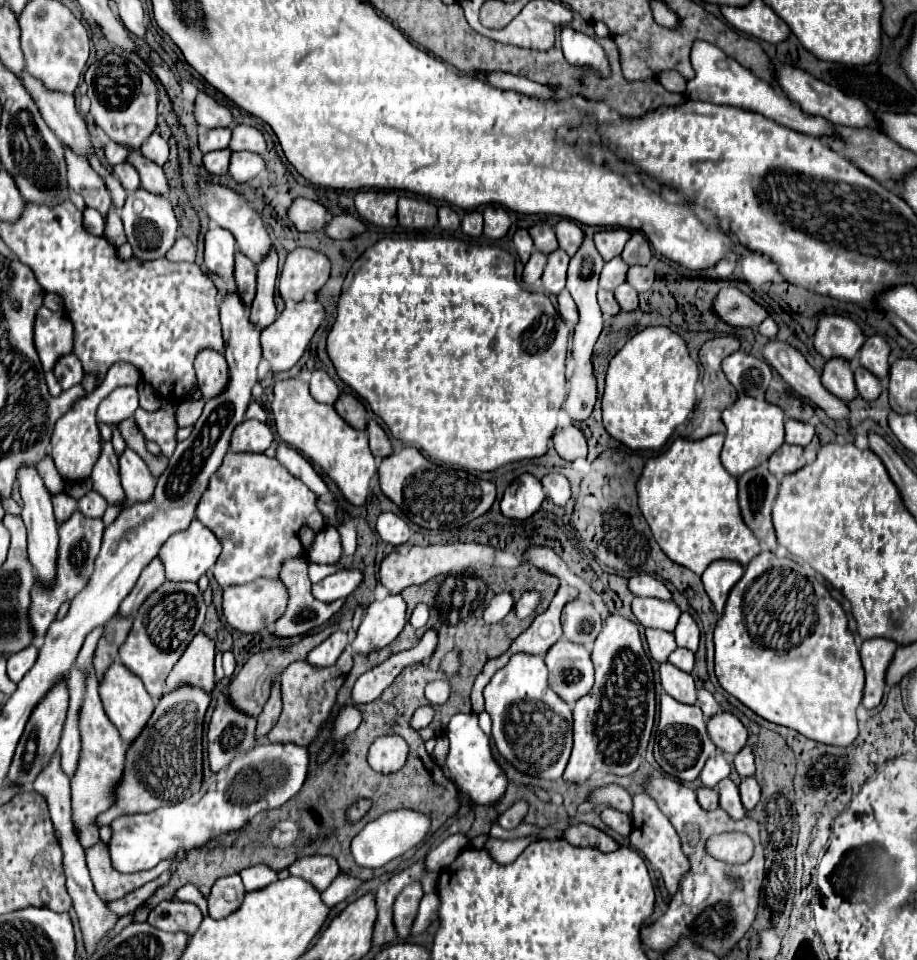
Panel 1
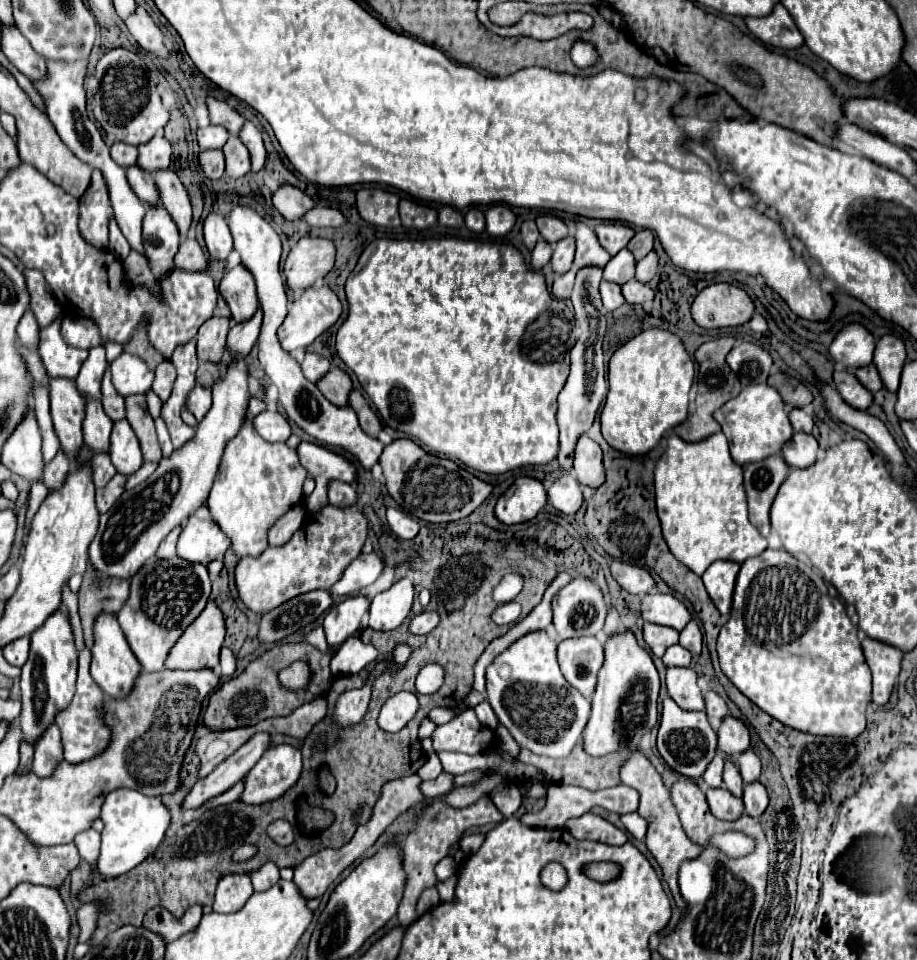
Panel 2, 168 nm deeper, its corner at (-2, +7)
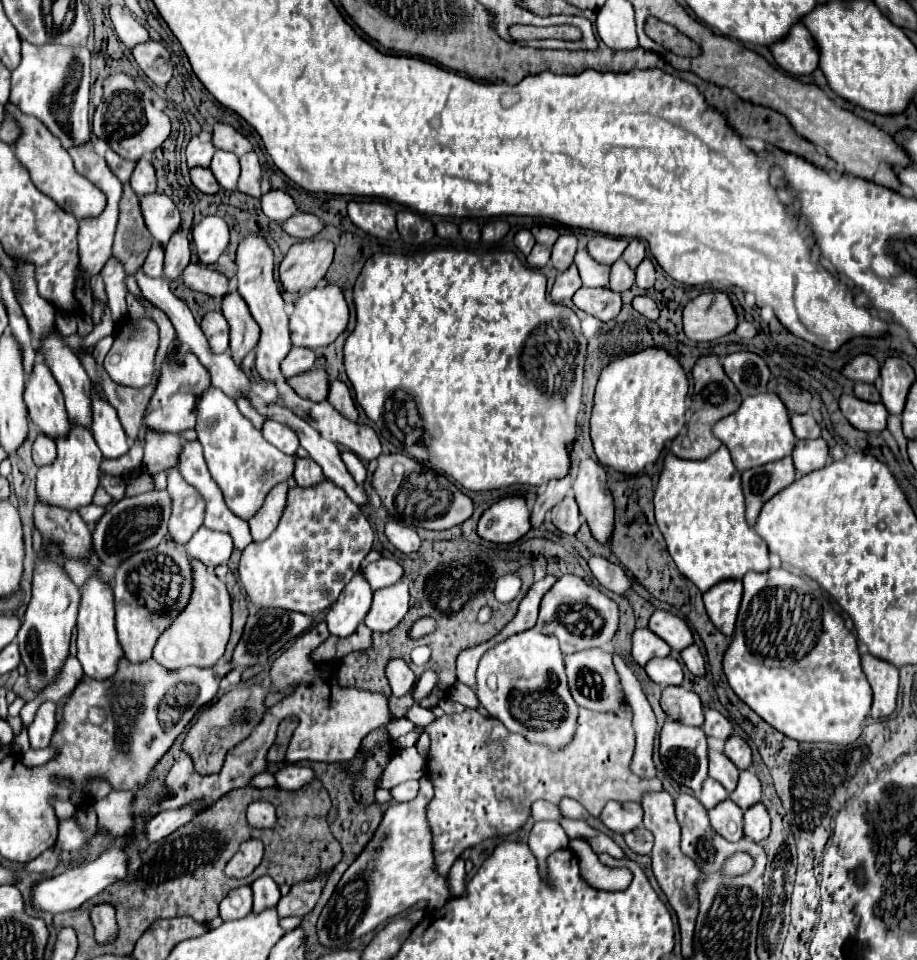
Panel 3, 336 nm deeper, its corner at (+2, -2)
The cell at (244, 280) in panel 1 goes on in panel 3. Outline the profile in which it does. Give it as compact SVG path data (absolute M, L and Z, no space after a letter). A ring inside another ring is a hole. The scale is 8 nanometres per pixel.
M231 291L221 299L221 311L231 327L233 359L237 363L241 363L241 359L249 351L253 351L253 347L257 345L259 327L253 319L251 311L247 309L247 303L241 299L241 295L237 291Z

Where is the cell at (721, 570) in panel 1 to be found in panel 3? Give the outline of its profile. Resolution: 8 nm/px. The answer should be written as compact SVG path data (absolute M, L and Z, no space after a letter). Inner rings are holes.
M727 579L715 583L709 591L703 593L703 603L713 625L721 629L725 635L731 635L735 629L741 591L743 591L741 581Z

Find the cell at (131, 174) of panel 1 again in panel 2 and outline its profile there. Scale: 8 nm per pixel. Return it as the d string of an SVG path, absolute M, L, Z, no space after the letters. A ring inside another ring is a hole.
M129 166L127 180L143 204L147 204L147 206L159 204L159 194L157 194L157 184L155 184L153 174L149 174L137 166Z

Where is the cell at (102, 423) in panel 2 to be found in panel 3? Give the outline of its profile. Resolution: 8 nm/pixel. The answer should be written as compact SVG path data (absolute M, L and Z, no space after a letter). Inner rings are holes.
M51 335L39 347L39 353L45 357L47 367L57 379L63 395L65 407L71 423L77 427L91 429L93 409L91 409L91 379L85 373L77 355L67 347L61 337Z

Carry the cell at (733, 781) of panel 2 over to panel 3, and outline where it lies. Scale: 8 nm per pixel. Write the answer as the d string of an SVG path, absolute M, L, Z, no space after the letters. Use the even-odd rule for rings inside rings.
M709 751L709 777L719 781L727 793L733 793L737 787L739 769L721 751Z

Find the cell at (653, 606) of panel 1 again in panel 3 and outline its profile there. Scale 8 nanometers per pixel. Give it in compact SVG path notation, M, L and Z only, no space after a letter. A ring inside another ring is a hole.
M655 611L649 619L649 629L665 639L673 651L681 651L689 643L693 643L693 633L689 625L669 611Z

